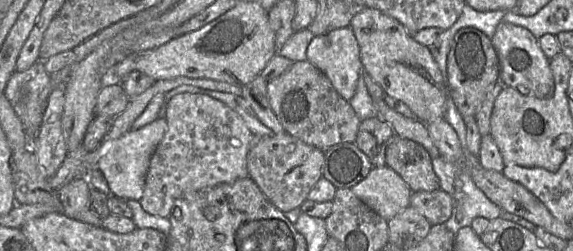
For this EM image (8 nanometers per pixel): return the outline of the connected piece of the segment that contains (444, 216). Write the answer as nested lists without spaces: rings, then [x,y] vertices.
[[[441,188],[435,191],[413,192],[410,205],[432,225],[444,224],[452,215],[453,199]]]

